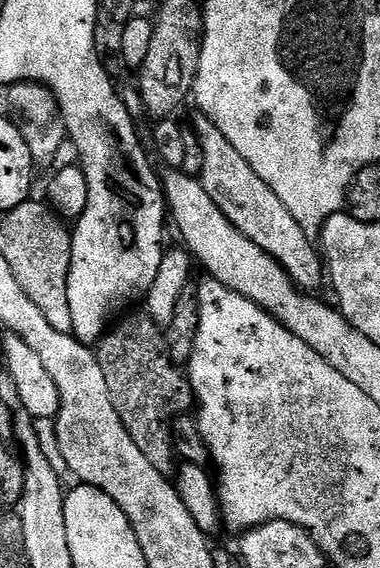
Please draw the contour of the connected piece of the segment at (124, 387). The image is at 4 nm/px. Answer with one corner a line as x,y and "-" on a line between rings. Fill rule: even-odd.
141,314
130,315
123,323
115,322
97,344
96,354
120,421
126,423
148,462
156,465
161,475
169,476
176,467
172,424
195,406
194,388
183,368
171,359
163,328
149,314

